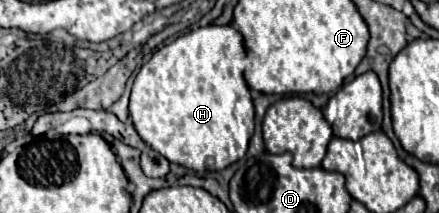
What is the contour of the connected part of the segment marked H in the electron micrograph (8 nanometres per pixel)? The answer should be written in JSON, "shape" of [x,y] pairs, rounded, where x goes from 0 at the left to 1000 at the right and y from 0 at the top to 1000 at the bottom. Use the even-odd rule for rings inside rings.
{"shape":[[[478,113],[401,178],[392,207],[378,207],[319,319],[301,394],[292,516],[314,638],[383,761],[442,808],[492,808],[519,789],[560,723],[579,620],[579,488],[556,376],[556,319],[556,188],[528,113]]]}

